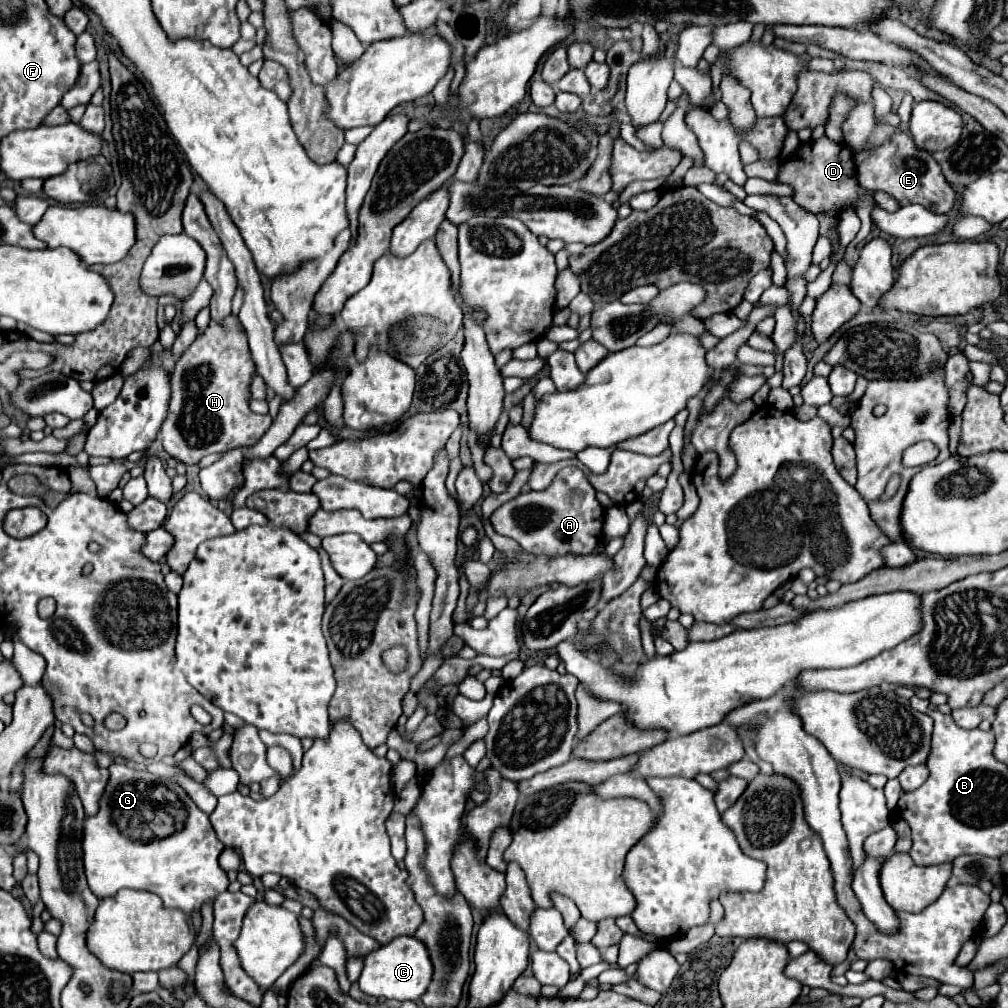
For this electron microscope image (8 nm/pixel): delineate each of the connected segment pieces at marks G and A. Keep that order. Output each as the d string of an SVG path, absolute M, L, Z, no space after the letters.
M114 762L108 770L110 780L100 800L100 810L96 816L84 820L82 850L90 890L98 898L114 896L122 888L148 890L158 894L166 908L178 908L186 914L200 912L206 902L214 902L216 896L226 892L230 880L218 864L218 856L224 846L214 834L208 814L198 810L198 806L176 782L156 778L124 762Z
M566 468L546 490L520 494L500 506L490 516L490 522L498 534L516 540L528 554L586 556L602 540L604 510L596 500L596 490L584 478L584 472L580 468Z

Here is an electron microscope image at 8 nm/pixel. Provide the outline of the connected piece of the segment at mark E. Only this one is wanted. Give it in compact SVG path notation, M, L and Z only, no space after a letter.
M906 132L892 136L890 142L872 150L872 156L860 166L858 182L870 192L882 190L890 194L894 200L898 200L900 206L922 204L922 206L930 206L938 214L946 214L956 204L956 194L952 186L946 182L946 178L942 176L940 166L936 164L932 154L918 150L914 142L910 142L910 136Z

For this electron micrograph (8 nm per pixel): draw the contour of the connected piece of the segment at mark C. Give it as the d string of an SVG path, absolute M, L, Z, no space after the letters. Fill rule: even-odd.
M398 936L390 944L380 946L364 958L364 970L358 980L364 994L394 1000L420 1000L434 974L428 948L414 936Z

